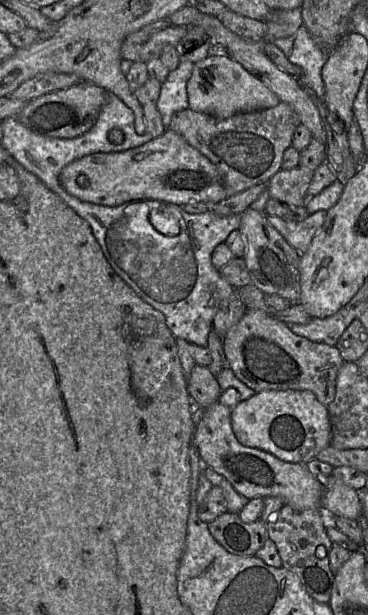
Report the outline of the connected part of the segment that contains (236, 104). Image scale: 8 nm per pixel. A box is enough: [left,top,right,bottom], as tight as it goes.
[187,46,281,118]

